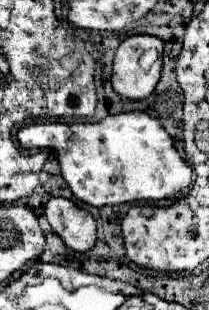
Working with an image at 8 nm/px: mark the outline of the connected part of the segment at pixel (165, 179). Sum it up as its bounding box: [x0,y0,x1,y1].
[16,112,192,208]

